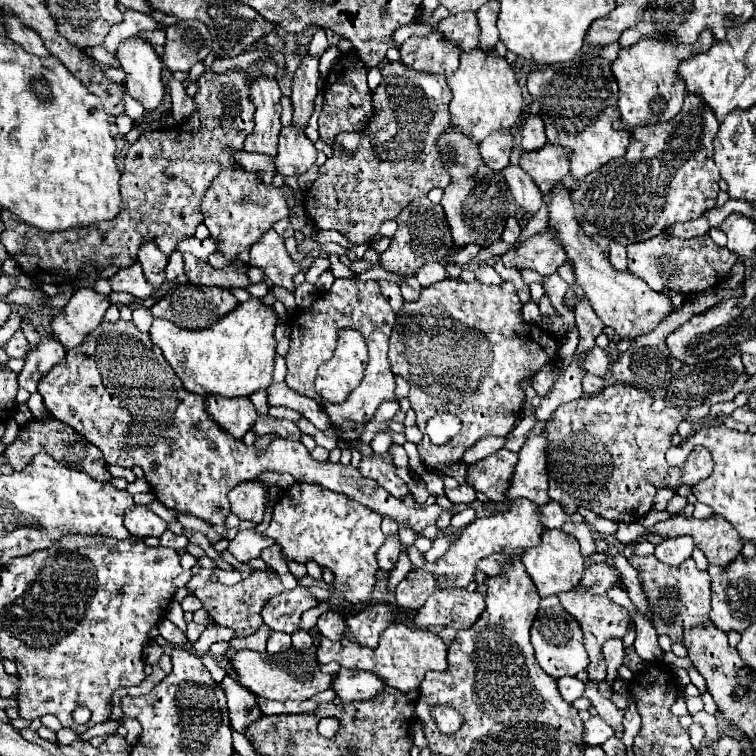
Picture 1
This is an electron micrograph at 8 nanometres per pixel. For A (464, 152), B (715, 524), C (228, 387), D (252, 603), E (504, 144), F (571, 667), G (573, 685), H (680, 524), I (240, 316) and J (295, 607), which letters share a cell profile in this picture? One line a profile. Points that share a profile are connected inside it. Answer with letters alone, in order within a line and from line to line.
A
B H
C I
D
E
F
G
J

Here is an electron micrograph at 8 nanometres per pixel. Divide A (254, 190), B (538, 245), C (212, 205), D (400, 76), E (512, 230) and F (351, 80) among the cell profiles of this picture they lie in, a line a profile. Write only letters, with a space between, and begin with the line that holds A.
A C
B
D
E
F

